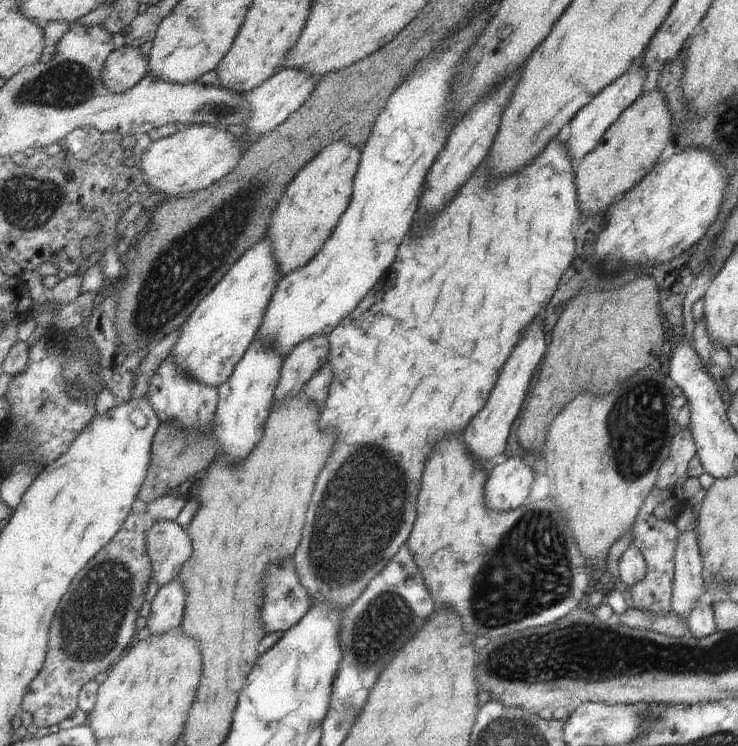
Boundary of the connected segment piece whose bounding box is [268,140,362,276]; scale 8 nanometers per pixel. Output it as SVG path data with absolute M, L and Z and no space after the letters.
M345 140L335 142L305 166L288 187L272 219L268 234L282 276L305 267L324 250L352 202L356 173L360 170L361 160L361 147Z

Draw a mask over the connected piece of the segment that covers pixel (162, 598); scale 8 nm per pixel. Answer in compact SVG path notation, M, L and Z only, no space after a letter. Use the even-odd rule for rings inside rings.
M177 578L160 588L152 603L147 626L153 635L165 634L181 624L188 604L188 590L184 580ZM169 620L169 622L165 622Z

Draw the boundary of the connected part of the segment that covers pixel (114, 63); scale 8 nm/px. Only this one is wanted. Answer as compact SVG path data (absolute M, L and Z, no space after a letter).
M126 45L105 60L102 70L104 86L113 94L131 91L149 74L149 56L145 57L139 49Z

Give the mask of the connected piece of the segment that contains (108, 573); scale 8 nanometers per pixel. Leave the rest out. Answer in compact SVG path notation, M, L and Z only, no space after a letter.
M167 495L149 503L138 499L117 537L73 580L69 593L57 610L56 618L53 618L53 630L49 634L49 658L45 662L45 670L42 669L33 680L21 704L21 710L31 713L38 728L60 726L72 717L79 709L79 696L83 686L95 680L101 672L108 673L109 668L127 652L127 648L133 646L133 638L137 634L135 622L140 617L139 610L146 600L149 582L154 576L152 560L146 546L147 532L160 519L175 521L185 508L185 503L185 500L177 496Z

